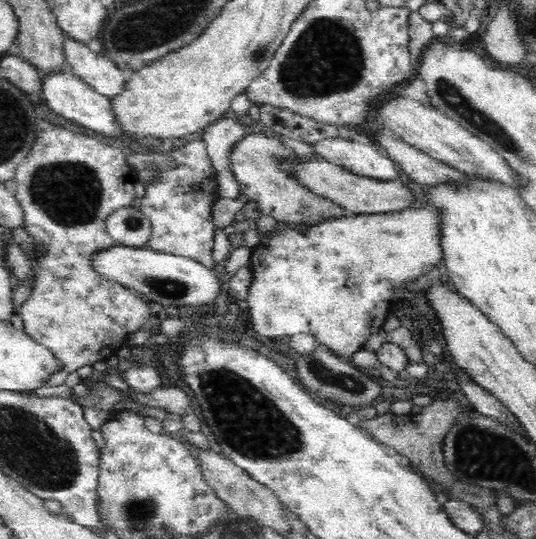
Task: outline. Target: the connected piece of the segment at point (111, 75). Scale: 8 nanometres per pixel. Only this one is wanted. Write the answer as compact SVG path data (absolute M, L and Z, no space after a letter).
M74 38L64 40L64 55L68 70L92 86L96 93L114 98L124 90L128 73L102 54L96 54Z

